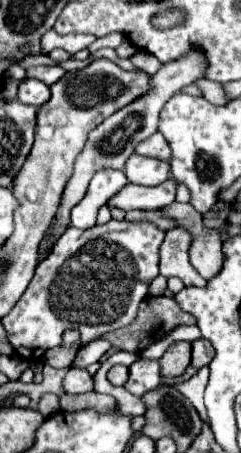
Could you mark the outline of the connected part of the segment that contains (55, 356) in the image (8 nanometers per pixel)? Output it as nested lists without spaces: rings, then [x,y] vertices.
[[[67,330],[63,334],[63,342],[61,346],[47,350],[43,356],[43,362],[47,362],[53,368],[69,368],[71,360],[77,354],[77,344],[79,344],[79,332],[75,330]]]

